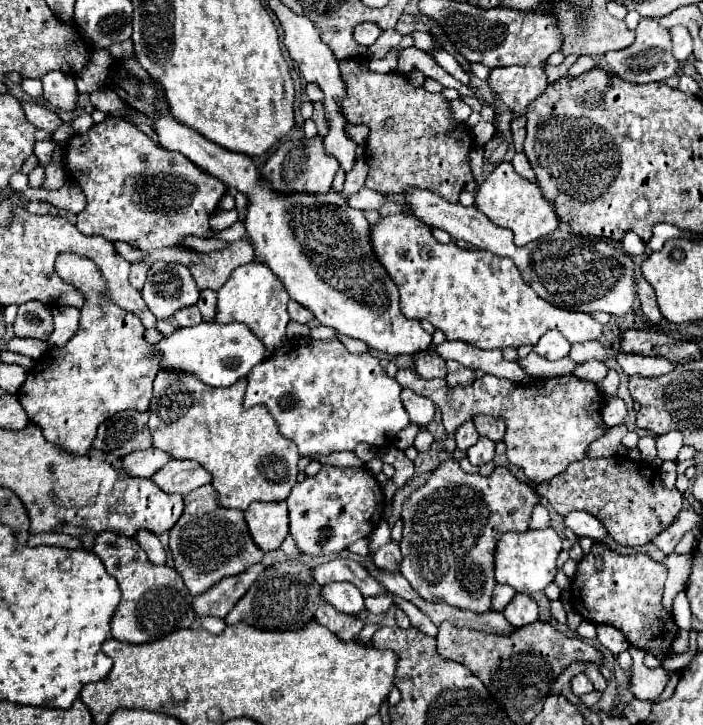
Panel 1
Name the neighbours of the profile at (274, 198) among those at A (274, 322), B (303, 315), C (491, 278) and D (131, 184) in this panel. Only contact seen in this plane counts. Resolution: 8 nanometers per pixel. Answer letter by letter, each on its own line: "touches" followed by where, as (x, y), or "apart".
A: touches (274, 276)
B: touches (304, 306)
C: touches (391, 277)
D: touches (196, 164)

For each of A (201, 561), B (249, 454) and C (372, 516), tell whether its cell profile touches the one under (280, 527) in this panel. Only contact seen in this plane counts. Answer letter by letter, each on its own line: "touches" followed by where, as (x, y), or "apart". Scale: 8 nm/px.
A: touches (250, 533)
B: touches (264, 502)
C: touches (288, 515)

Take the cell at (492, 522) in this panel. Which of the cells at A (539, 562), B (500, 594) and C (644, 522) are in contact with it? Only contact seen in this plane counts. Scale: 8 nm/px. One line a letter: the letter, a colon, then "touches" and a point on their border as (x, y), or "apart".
A: touches (496, 547)
B: touches (493, 597)
C: touches (537, 492)

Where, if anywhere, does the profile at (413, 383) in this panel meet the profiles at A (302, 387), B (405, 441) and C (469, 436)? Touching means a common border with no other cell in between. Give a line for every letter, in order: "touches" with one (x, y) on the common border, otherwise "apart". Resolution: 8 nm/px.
A: touches (398, 382)
B: apart
C: touches (461, 424)

